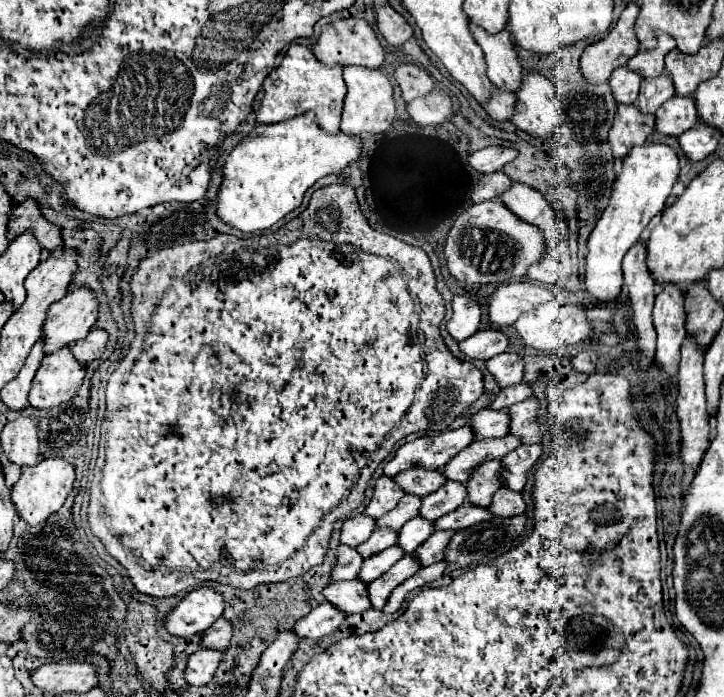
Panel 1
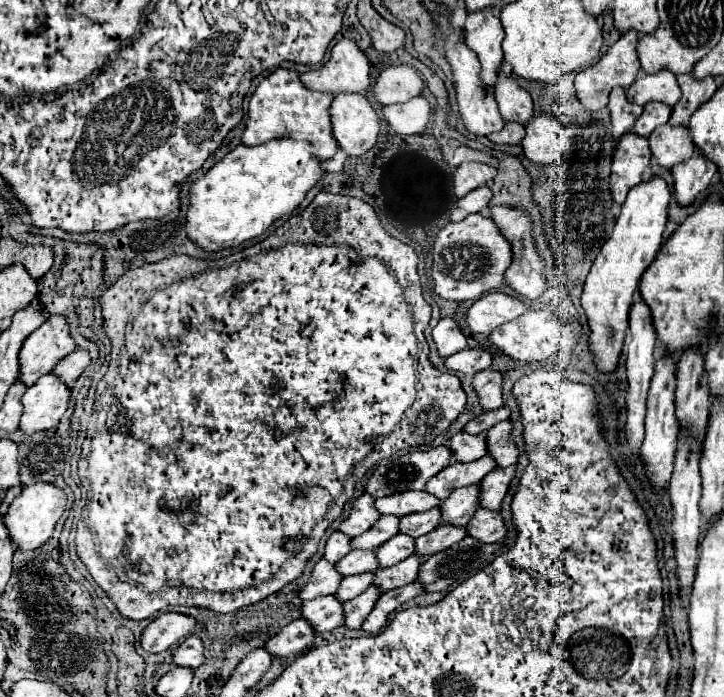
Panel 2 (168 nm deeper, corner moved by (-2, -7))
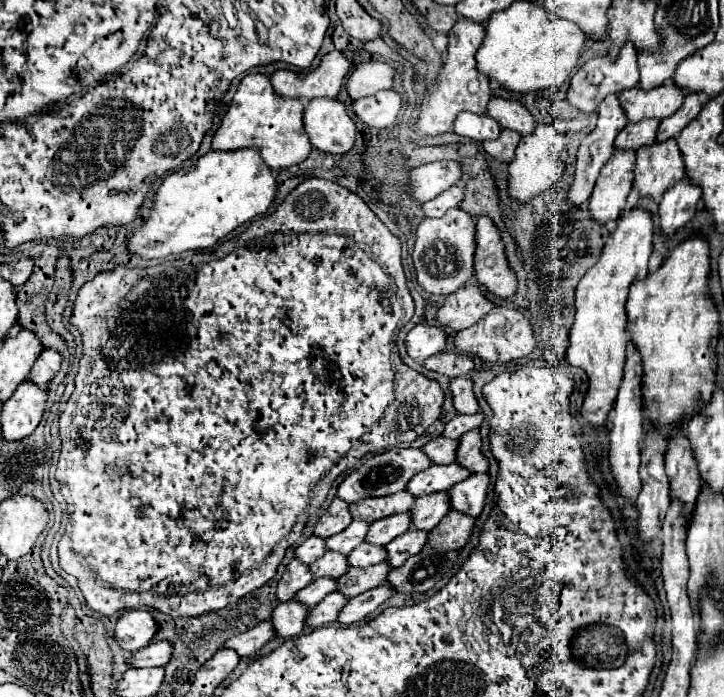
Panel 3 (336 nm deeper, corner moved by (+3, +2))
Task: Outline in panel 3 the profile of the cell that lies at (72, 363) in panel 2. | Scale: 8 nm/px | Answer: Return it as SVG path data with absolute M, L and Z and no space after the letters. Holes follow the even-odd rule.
M45 349L45 353L41 351L41 355L37 357L29 371L29 381L33 381L39 389L47 389L47 385L61 367L61 359L63 357L55 349Z

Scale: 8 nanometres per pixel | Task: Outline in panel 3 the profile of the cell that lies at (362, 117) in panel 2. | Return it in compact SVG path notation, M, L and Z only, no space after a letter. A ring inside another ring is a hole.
M337 99L309 101L303 111L303 125L311 147L327 155L347 153L355 143L355 123Z

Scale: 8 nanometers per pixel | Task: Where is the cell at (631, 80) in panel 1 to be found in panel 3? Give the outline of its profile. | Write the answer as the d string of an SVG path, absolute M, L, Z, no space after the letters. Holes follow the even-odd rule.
M605 97L605 101L599 105L599 121L597 121L597 127L581 141L579 145L579 151L577 151L577 171L575 171L575 179L569 187L569 193L565 197L565 201L571 205L571 207L581 207L589 197L591 197L591 191L593 191L593 185L597 181L597 173L601 171L601 167L609 161L611 153L613 153L613 141L617 137L617 133L627 125L625 121L625 115L621 113L621 105L617 101L617 97Z

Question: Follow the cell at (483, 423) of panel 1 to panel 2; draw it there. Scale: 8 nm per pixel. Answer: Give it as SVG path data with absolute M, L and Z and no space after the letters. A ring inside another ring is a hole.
M458 432L450 438L450 450L454 452L454 460L472 462L486 456L486 434L470 434Z

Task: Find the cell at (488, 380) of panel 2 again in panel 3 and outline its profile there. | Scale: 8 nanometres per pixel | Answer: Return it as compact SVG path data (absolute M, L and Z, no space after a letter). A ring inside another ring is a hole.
M457 377L449 383L449 391L453 397L453 407L459 415L473 415L479 411L477 399L473 395L473 383L467 377Z

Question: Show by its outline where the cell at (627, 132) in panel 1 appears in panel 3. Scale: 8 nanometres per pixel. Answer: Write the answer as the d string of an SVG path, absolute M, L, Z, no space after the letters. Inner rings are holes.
M615 149L613 157L601 169L589 199L589 213L597 223L605 225L607 221L617 221L631 191L633 169L635 153L621 153Z

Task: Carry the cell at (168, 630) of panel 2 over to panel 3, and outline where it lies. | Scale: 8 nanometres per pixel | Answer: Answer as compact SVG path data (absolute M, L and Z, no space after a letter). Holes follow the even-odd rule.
M127 611L117 617L113 637L121 645L121 649L137 651L149 645L155 633L157 633L157 623L147 611Z

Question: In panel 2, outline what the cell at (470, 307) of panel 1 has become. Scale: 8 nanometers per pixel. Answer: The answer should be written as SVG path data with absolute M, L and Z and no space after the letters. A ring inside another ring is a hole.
M442 318L436 328L432 330L432 338L438 346L438 352L448 358L460 350L464 350L468 346L466 342L466 334L462 332L458 320L454 318Z

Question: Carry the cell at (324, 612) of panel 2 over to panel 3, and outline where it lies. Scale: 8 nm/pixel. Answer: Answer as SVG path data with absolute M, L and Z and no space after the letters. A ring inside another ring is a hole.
M285 601L279 603L271 615L271 625L275 629L277 637L297 637L301 629L305 629L305 617L307 617L307 607L297 603L297 601Z

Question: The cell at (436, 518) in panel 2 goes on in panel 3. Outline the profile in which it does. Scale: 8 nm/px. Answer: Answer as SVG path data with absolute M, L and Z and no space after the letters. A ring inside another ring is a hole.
M397 513L393 517L375 521L373 525L369 525L369 531L365 535L365 541L371 545L387 545L389 541L393 541L395 537L399 537L401 533L405 533L409 529L409 515L407 513Z

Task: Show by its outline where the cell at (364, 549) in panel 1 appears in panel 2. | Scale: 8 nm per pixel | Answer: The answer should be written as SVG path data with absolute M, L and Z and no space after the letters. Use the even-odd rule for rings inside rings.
M352 550L336 566L338 566L338 572L342 572L342 576L354 576L354 574L378 570L376 550Z

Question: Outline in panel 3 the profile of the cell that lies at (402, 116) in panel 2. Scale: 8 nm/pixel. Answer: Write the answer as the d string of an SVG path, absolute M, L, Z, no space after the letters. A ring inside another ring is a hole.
M391 89L379 91L365 99L357 99L351 105L353 115L361 119L365 125L375 129L389 127L397 119L397 113L401 109L403 109L403 97Z

